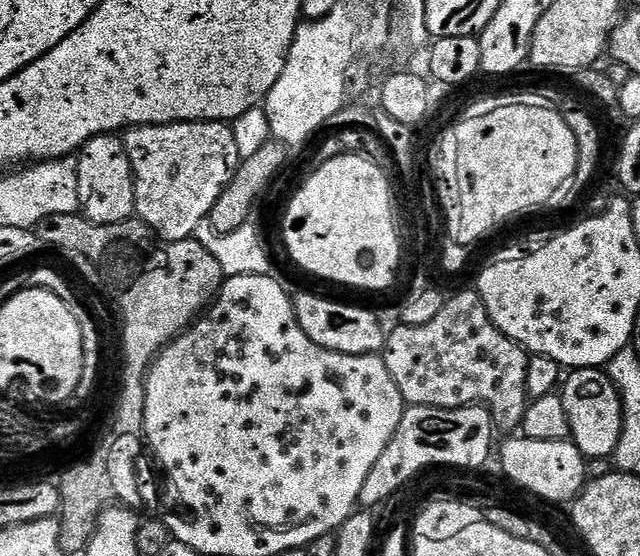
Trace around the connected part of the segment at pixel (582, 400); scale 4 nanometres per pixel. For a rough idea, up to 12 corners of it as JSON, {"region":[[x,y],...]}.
{"region":[[594,367],[563,380],[571,442],[615,456],[624,406]]}

